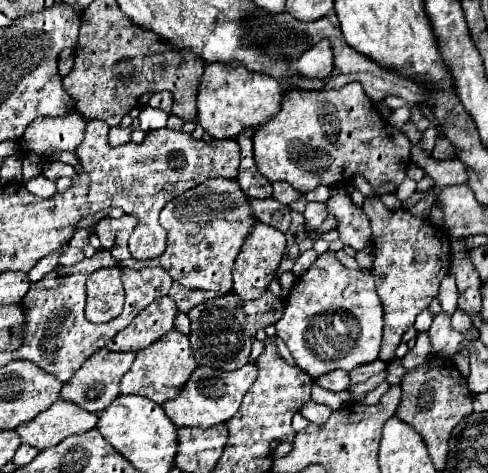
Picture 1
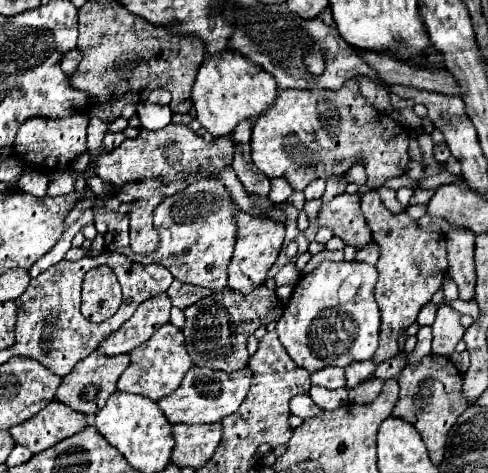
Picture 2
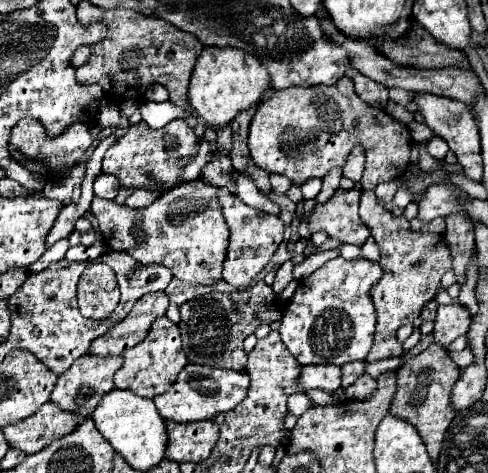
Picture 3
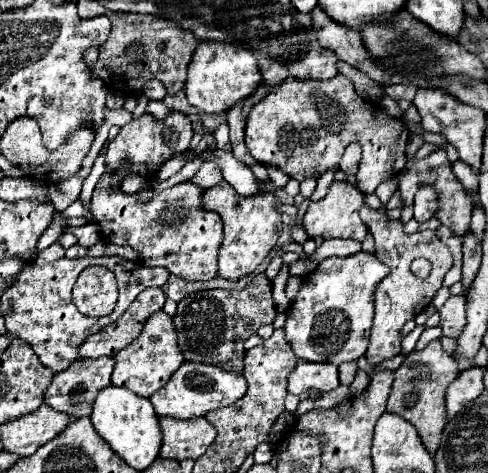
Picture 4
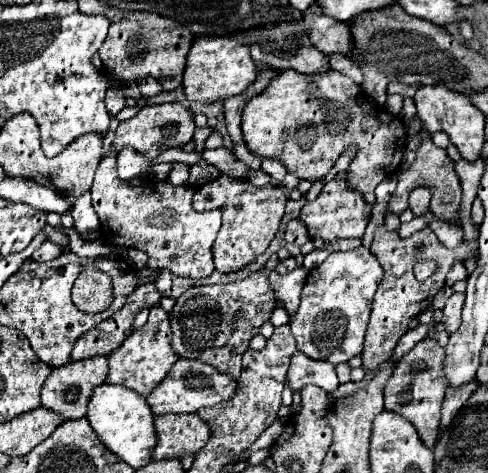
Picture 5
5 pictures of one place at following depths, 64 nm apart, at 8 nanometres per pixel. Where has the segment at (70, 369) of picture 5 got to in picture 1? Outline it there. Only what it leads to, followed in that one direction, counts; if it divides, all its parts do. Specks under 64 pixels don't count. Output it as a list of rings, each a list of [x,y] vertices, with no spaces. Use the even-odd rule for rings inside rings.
[[[102,348],[94,352],[76,372],[74,376],[62,386],[60,398],[70,400],[76,406],[88,410],[88,412],[102,412],[118,394],[120,394],[120,378],[130,370],[134,362],[132,352],[110,352],[108,348]]]

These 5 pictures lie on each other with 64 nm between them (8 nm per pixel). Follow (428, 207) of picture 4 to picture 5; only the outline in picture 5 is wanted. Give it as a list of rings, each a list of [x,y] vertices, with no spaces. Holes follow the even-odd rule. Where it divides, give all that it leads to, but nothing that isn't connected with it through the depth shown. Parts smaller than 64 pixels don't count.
[[[422,186],[414,188],[410,192],[410,198],[408,198],[408,208],[416,216],[420,216],[420,214],[424,214],[428,210],[428,206],[430,206],[430,192],[428,192],[428,188],[422,188]]]

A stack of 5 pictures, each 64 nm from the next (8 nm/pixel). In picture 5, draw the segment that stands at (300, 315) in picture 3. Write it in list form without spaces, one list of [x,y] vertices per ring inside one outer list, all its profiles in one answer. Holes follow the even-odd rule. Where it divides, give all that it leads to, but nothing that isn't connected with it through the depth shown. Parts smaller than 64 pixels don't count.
[[[364,246],[350,252],[332,252],[320,266],[310,270],[302,288],[300,308],[290,320],[298,350],[314,360],[326,360],[330,364],[348,362],[358,356],[368,326],[372,298],[382,274],[382,266]]]

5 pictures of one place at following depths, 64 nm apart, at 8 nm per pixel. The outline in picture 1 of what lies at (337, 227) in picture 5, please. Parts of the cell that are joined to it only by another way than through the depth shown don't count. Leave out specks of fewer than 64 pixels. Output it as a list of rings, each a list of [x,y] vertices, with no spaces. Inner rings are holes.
[[[338,194],[326,202],[328,214],[338,220],[338,234],[346,246],[362,250],[372,242],[370,221],[364,210],[352,202],[348,194]]]

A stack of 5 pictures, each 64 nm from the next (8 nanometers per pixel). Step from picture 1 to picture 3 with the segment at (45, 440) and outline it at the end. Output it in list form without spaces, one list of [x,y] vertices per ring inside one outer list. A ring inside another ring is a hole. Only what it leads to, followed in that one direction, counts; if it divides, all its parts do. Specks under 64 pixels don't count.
[[[46,402],[40,412],[28,416],[28,420],[20,420],[12,426],[6,426],[2,432],[10,448],[22,450],[26,454],[36,454],[52,440],[66,436],[72,428],[76,428],[78,416],[56,408],[52,402]]]

